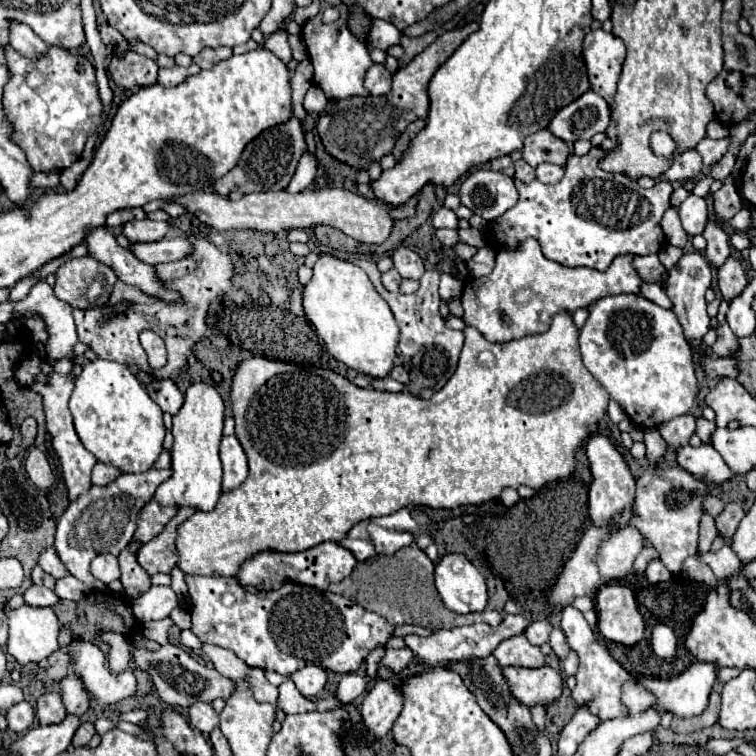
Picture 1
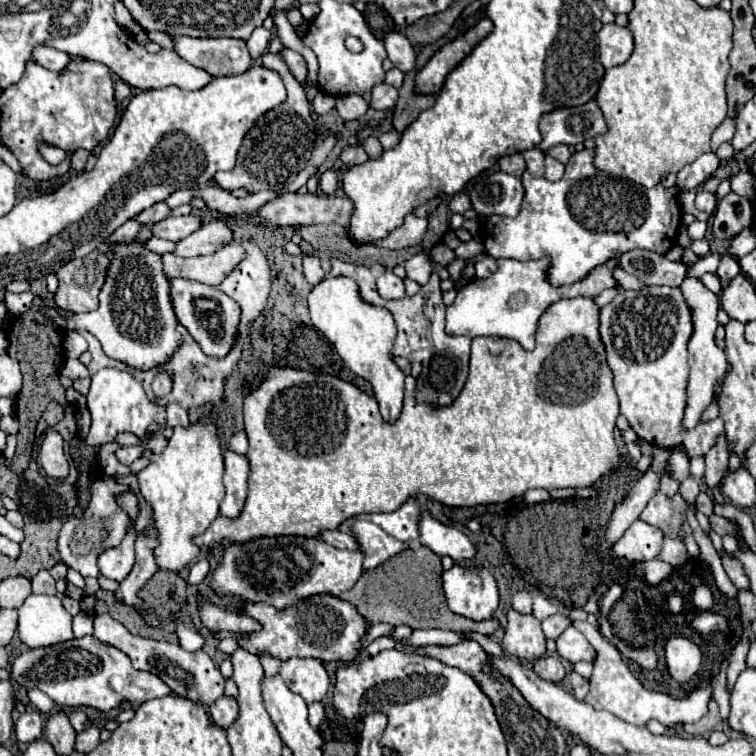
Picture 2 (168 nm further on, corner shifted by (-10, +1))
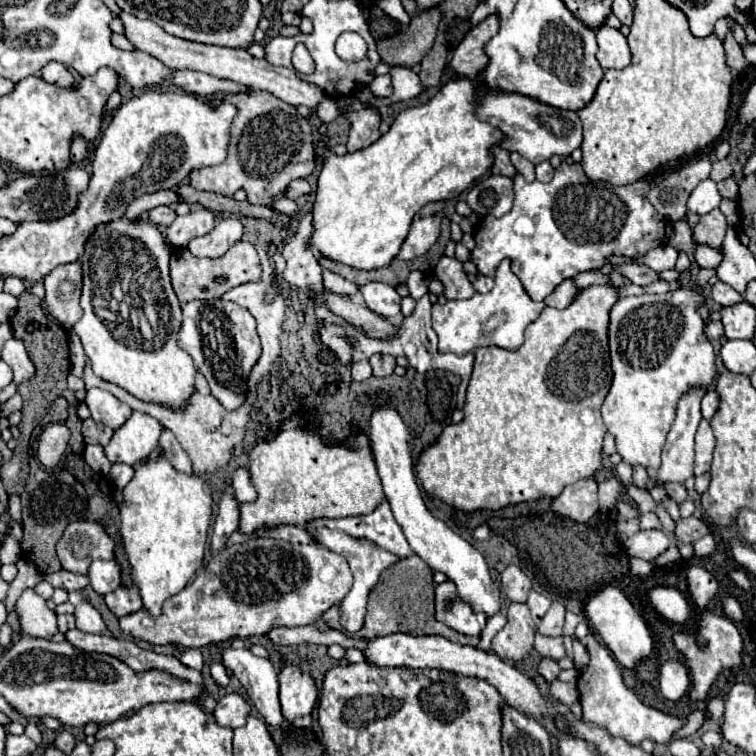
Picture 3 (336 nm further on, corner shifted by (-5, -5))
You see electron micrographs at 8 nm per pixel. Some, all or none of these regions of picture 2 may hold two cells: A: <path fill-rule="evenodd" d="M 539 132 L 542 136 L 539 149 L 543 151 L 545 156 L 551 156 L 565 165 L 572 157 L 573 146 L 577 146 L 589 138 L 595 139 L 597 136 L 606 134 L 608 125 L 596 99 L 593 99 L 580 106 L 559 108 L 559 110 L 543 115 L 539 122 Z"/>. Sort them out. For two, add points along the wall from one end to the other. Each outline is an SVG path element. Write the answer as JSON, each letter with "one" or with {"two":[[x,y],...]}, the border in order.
{"A":{"two":[[572,148],[565,143],[556,143],[543,151]]}}

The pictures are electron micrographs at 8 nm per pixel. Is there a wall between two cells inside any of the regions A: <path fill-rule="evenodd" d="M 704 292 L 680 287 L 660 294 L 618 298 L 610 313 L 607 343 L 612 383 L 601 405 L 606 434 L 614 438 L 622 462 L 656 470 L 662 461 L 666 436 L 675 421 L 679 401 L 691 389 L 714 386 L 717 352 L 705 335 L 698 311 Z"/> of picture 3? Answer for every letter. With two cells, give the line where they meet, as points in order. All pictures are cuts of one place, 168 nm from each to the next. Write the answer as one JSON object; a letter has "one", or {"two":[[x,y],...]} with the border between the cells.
{"A":"one"}

